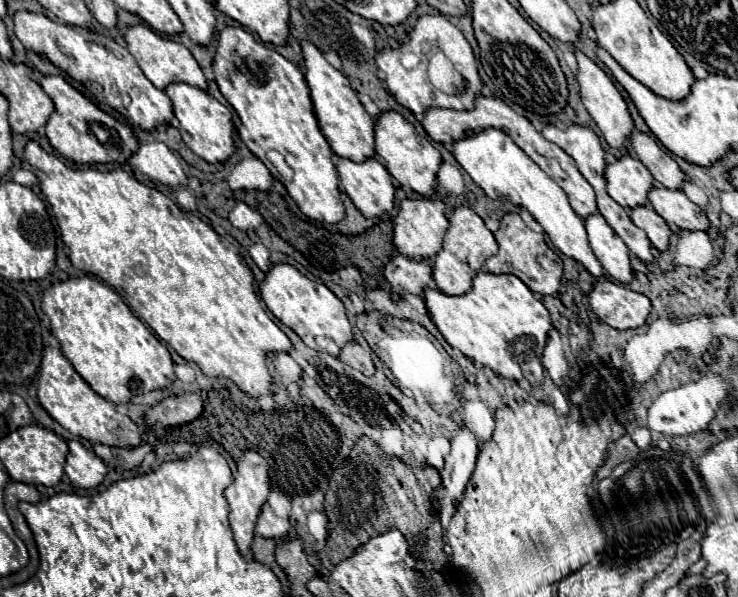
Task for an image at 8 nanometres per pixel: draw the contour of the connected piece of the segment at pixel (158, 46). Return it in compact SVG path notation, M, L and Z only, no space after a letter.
M146 25L128 27L124 39L128 43L128 51L132 53L138 67L142 69L142 73L150 79L150 83L154 87L166 89L170 83L188 83L192 87L198 87L198 89L206 91L206 87L208 87L206 77L204 77L200 65L196 63L196 59L192 57L192 53L182 43L176 43L176 41L172 41L168 37L162 37L160 33L152 31Z

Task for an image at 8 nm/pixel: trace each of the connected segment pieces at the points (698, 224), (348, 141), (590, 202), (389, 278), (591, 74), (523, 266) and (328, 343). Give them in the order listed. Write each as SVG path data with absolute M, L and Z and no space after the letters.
M654 187L648 193L648 201L668 225L678 227L680 231L708 231L710 229L710 221L706 213L698 205L694 205L682 191Z
M304 41L302 53L304 53L306 81L308 81L308 87L312 93L312 101L314 101L314 111L316 111L320 129L326 135L332 151L338 157L344 157L344 159L350 159L356 163L362 163L364 159L372 159L376 155L376 149L374 149L376 121L366 113L356 91L350 87L348 77L344 77L338 69L334 69L312 43Z
M480 95L476 99L476 107L472 111L452 111L452 109L428 109L422 117L422 125L426 129L426 133L438 141L438 143L454 143L454 141L460 141L464 139L466 135L476 135L480 131L486 131L486 129L500 129L504 131L530 159L534 159L534 163L546 173L550 175L562 189L564 193L568 195L568 201L572 205L572 209L576 211L578 217L586 219L590 215L594 215L598 211L596 207L596 195L594 195L594 189L592 185L582 177L582 173L578 171L576 163L572 157L568 157L558 145L550 143L548 139L544 139L542 133L538 133L534 129L534 125L524 117L524 115L518 115L514 109L510 109L502 99L488 99L484 95Z
M396 255L384 267L386 285L392 291L392 301L400 301L404 293L420 295L426 289L434 287L432 279L432 263L430 261L410 261L404 255Z
M576 51L576 59L578 59L578 75L576 75L576 79L578 79L578 85L580 85L580 97L584 101L584 107L588 109L588 113L596 121L596 125L602 131L606 143L612 149L624 149L630 135L634 133L634 121L632 121L632 115L628 111L626 99L616 89L614 81L592 59L588 59L582 51Z
M518 213L504 215L494 237L498 243L498 253L486 261L488 273L494 273L494 275L512 273L512 275L520 277L538 295L552 295L560 289L562 261L560 261L558 253L546 245L542 233L534 233L532 229L528 229Z
M274 265L260 285L266 307L314 351L338 357L344 343L354 341L352 325L346 317L342 301L324 285L310 281L292 265Z

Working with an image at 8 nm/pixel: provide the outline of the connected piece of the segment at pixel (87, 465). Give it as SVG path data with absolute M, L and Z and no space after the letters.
M70 441L68 445L70 445L70 457L66 459L64 471L70 483L78 489L98 487L106 477L104 463L80 441Z

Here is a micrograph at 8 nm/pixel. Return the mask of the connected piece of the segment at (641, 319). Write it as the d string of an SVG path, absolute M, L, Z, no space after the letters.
M600 279L590 293L592 311L614 329L642 327L652 311L650 299L620 283Z

